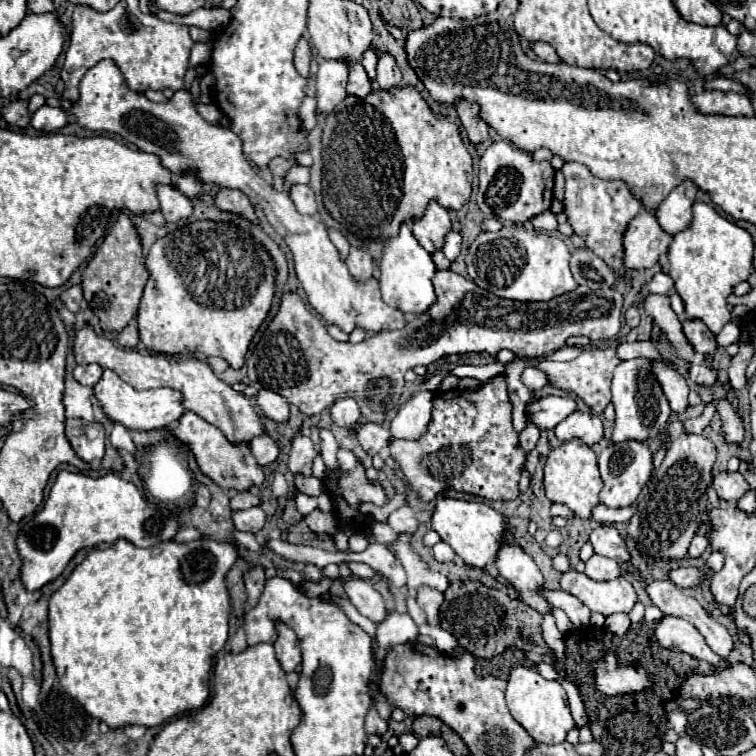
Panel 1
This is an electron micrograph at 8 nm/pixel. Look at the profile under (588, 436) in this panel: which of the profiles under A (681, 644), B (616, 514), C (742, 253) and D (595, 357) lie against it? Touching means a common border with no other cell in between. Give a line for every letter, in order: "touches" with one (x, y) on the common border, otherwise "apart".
A: apart
B: apart
C: apart
D: touches (595, 413)

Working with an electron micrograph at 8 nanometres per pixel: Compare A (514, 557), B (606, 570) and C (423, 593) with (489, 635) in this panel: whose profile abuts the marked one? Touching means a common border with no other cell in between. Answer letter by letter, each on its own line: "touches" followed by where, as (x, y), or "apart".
A: touches (526, 604)
B: apart
C: touches (439, 609)

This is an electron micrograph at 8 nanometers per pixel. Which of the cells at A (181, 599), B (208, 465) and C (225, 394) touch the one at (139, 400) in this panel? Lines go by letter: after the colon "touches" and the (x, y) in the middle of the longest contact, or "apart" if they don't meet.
A: apart
B: touches (178, 419)
C: touches (148, 389)

